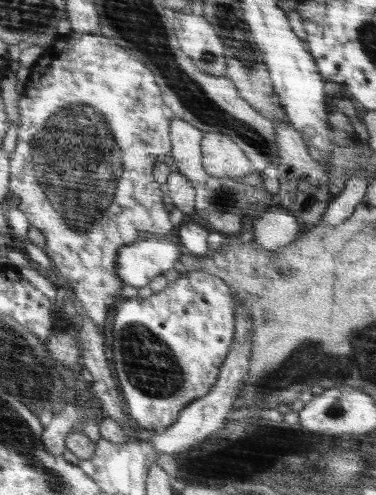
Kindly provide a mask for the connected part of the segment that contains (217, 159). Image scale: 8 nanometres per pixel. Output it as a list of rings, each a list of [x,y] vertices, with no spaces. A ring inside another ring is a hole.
[[[204,133],[201,150],[204,169],[214,177],[228,176],[240,180],[256,170],[247,154],[228,134]]]

